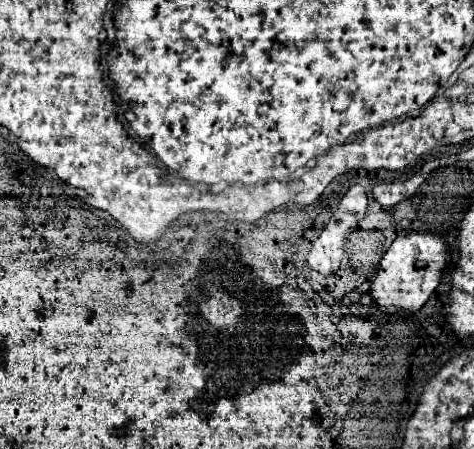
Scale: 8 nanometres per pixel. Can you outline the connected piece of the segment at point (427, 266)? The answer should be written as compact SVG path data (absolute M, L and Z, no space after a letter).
M433 233L399 235L383 255L377 275L371 281L371 297L377 309L389 315L399 311L419 311L441 281L441 273L449 261L447 243Z

